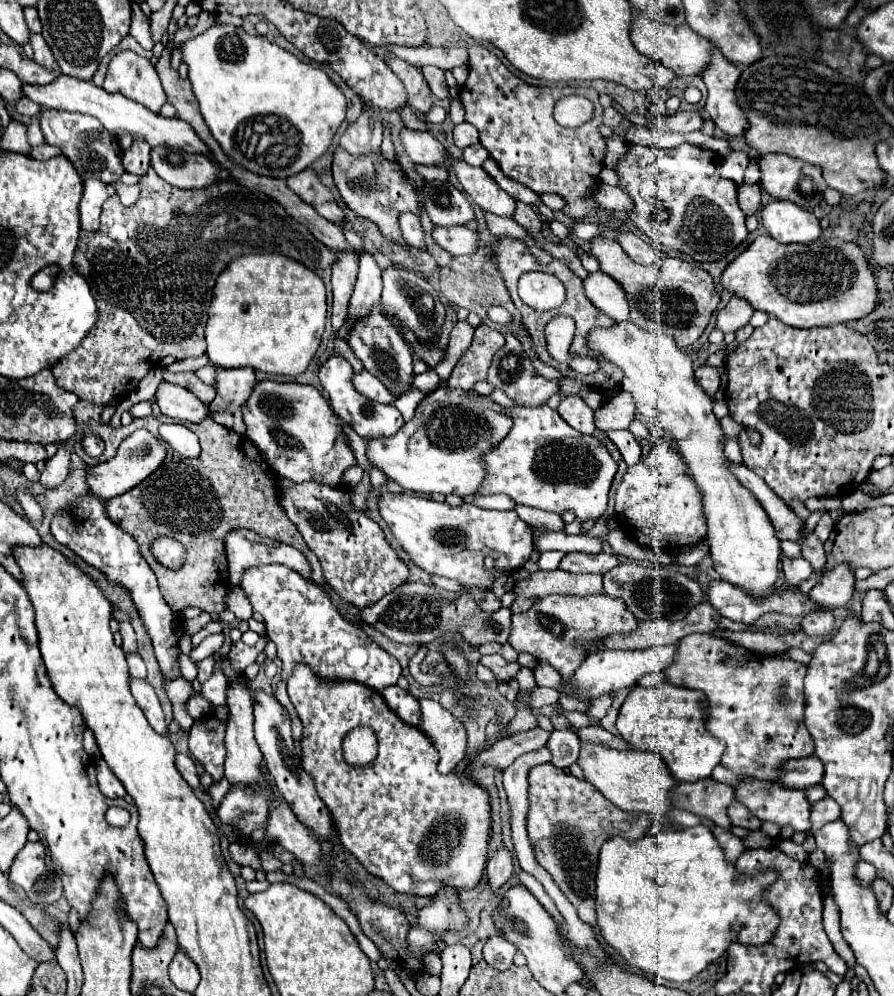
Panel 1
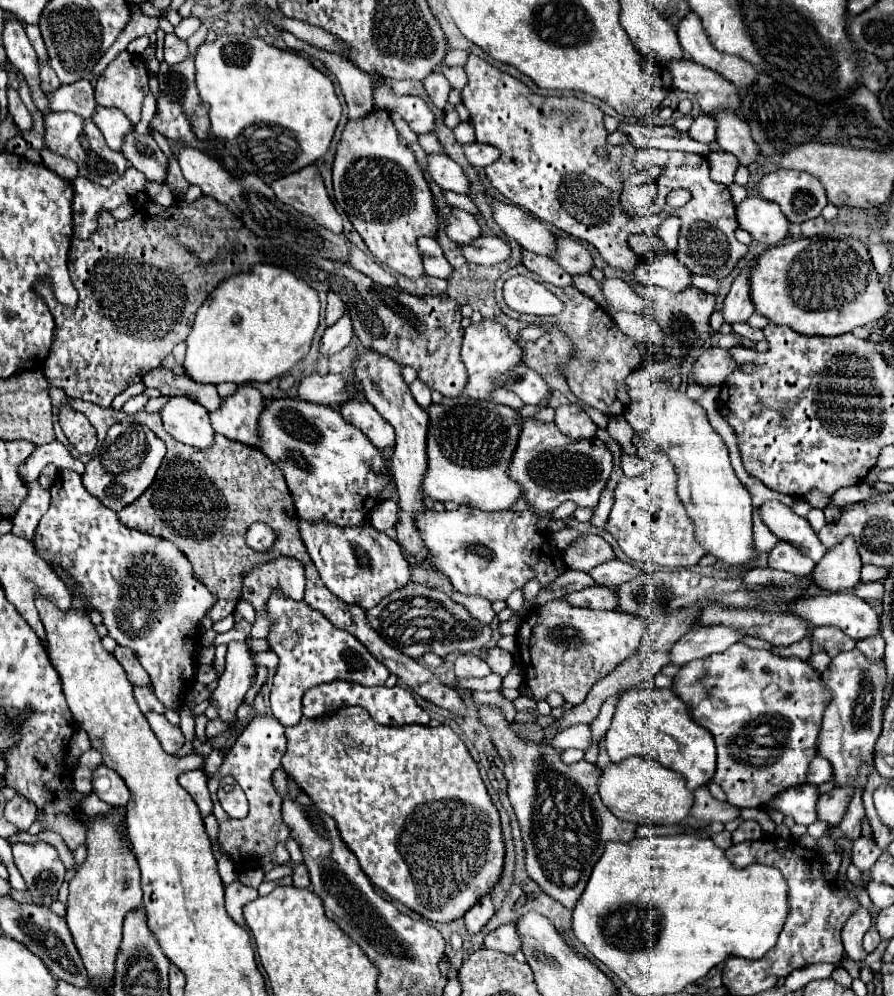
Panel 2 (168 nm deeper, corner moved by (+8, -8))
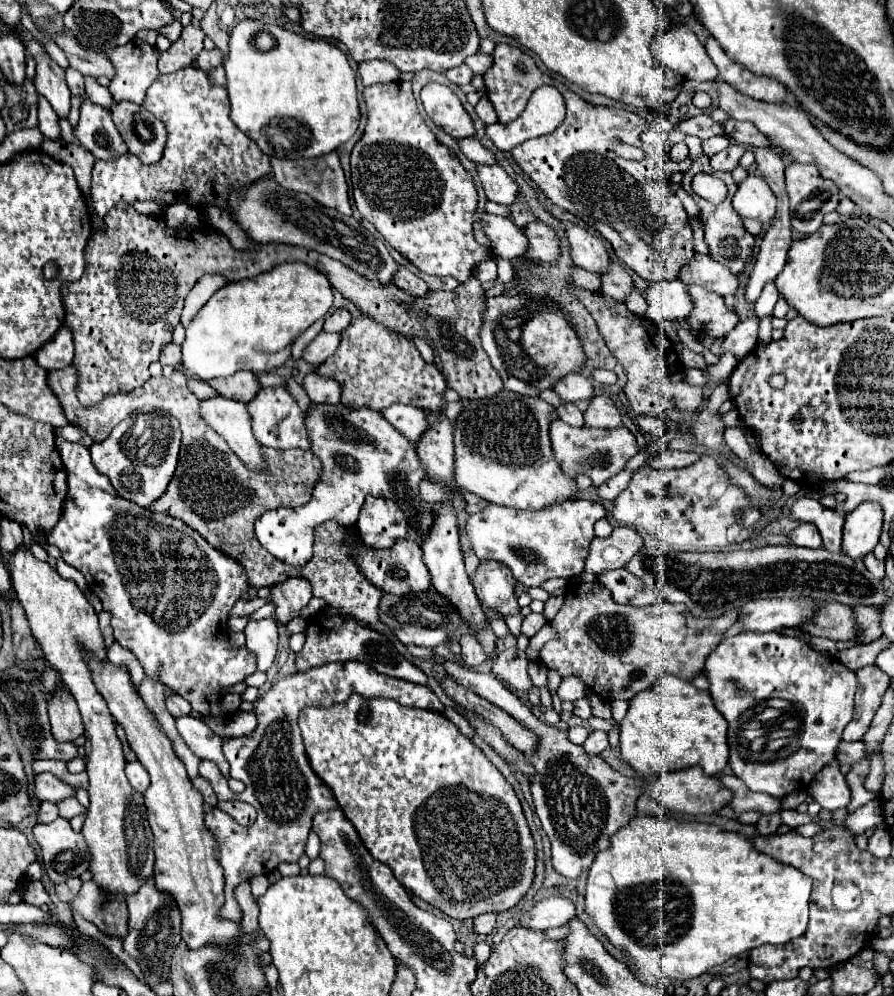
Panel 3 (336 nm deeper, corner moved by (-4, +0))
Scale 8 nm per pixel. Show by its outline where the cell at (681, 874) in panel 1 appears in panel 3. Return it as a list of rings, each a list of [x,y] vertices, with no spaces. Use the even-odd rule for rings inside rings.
[[[637,814],[637,818],[631,818],[627,826],[617,830],[611,838],[611,846],[603,852],[597,854],[591,870],[589,870],[589,880],[587,880],[587,896],[585,896],[585,910],[589,916],[595,920],[599,930],[611,940],[615,948],[621,948],[627,952],[627,956],[645,972],[651,976],[665,976],[665,978],[675,978],[675,980],[689,980],[695,978],[703,972],[707,972],[713,966],[719,966],[727,962],[733,956],[739,956],[743,952],[749,952],[755,946],[761,944],[785,944],[793,938],[799,938],[807,930],[807,916],[809,916],[809,892],[811,892],[811,878],[799,872],[793,866],[781,864],[773,860],[771,856],[759,852],[753,848],[753,844],[737,834],[737,832],[727,832],[715,824],[705,824],[705,822],[677,822],[673,818],[663,818],[663,816],[643,816]]]

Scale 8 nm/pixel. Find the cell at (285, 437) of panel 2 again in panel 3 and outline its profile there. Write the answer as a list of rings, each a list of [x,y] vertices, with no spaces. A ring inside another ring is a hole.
[[[311,404],[305,424],[311,438],[311,450],[323,462],[323,476],[317,482],[309,504],[301,508],[269,510],[255,522],[255,534],[263,548],[285,564],[305,566],[305,562],[313,558],[313,528],[325,520],[353,526],[367,494],[395,500],[395,504],[405,512],[405,520],[415,532],[417,542],[425,540],[435,522],[435,514],[433,506],[423,502],[419,496],[419,484],[427,472],[417,458],[413,442],[393,428],[379,412],[347,410],[341,404]],[[337,414],[341,416],[341,430],[337,428]]]

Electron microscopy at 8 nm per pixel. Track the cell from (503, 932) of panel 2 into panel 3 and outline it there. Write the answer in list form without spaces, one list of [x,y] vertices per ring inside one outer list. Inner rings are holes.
[[[551,896],[537,902],[523,918],[521,926],[533,930],[547,930],[555,926],[565,926],[567,922],[575,920],[575,906],[567,896]]]

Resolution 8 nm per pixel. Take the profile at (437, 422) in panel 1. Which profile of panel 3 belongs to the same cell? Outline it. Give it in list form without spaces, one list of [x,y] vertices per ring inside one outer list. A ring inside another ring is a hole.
[[[501,390],[501,394],[493,396],[493,398],[483,398],[483,400],[467,400],[465,402],[465,408],[461,412],[461,416],[457,418],[457,424],[455,424],[455,482],[459,488],[463,490],[469,490],[473,494],[477,494],[479,498],[487,500],[487,502],[493,502],[493,504],[499,504],[499,506],[511,506],[511,508],[519,508],[519,510],[543,510],[547,506],[553,506],[553,504],[559,504],[563,500],[573,500],[577,498],[579,494],[579,488],[577,488],[577,482],[573,478],[569,478],[563,470],[561,470],[561,464],[553,458],[553,448],[551,448],[551,440],[549,440],[549,426],[551,422],[557,418],[557,412],[551,404],[543,402],[541,398],[531,398],[531,396],[521,396],[521,394],[515,394],[515,392],[509,392],[509,390]]]

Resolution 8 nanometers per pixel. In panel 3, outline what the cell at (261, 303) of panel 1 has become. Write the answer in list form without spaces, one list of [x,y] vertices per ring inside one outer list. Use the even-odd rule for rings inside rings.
[[[303,262],[279,264],[273,270],[259,274],[257,278],[245,282],[231,282],[221,290],[217,290],[189,322],[185,330],[185,342],[181,344],[181,368],[205,382],[221,376],[233,376],[239,370],[249,370],[255,374],[275,370],[283,366],[287,358],[267,358],[267,356],[291,346],[301,332],[305,332],[315,320],[327,314],[331,304],[333,304],[333,292],[329,280],[321,272],[305,266]]]

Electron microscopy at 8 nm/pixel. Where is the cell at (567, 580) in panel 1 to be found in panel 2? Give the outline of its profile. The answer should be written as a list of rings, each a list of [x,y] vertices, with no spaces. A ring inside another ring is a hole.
[[[591,586],[579,592],[569,592],[565,600],[571,606],[585,606],[585,608],[599,608],[599,610],[617,608],[617,598],[613,598],[613,592],[603,586]]]

